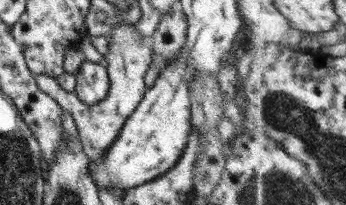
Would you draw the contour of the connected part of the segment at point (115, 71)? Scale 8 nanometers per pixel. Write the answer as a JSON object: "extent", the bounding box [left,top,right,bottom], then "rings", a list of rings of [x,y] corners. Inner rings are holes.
{"extent":[34,23,152,161],"rings":[[[119,23],[117,27],[111,27],[106,33],[108,49],[104,54],[103,65],[106,68],[109,88],[103,100],[97,104],[83,104],[78,102],[76,94],[66,92],[57,85],[54,78],[45,75],[34,75],[35,84],[50,96],[53,101],[65,112],[69,112],[78,132],[82,152],[90,161],[97,160],[107,147],[115,140],[116,134],[121,130],[124,120],[134,111],[135,107],[145,92],[143,76],[149,68],[152,50],[145,44],[145,37],[141,36],[135,25],[131,23]]]}

